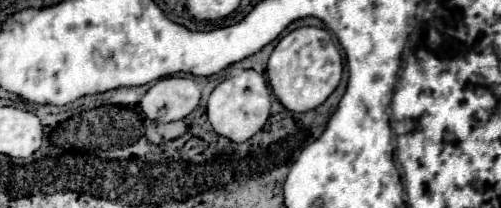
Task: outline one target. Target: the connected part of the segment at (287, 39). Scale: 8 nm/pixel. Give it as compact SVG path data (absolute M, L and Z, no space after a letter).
M300 27L284 35L268 59L268 83L276 99L294 113L304 113L322 105L338 87L342 77L342 57L326 29Z

